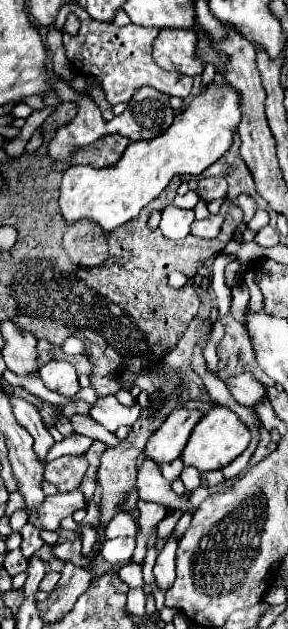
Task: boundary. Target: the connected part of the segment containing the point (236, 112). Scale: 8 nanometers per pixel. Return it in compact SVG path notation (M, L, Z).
M211 83L199 97L183 109L173 125L159 137L149 141L131 141L121 159L111 167L69 167L61 185L61 215L75 223L79 219L97 221L103 231L113 231L127 221L135 219L139 211L151 203L167 183L177 175L201 175L209 165L227 153L231 135L241 121L239 95L227 83Z

